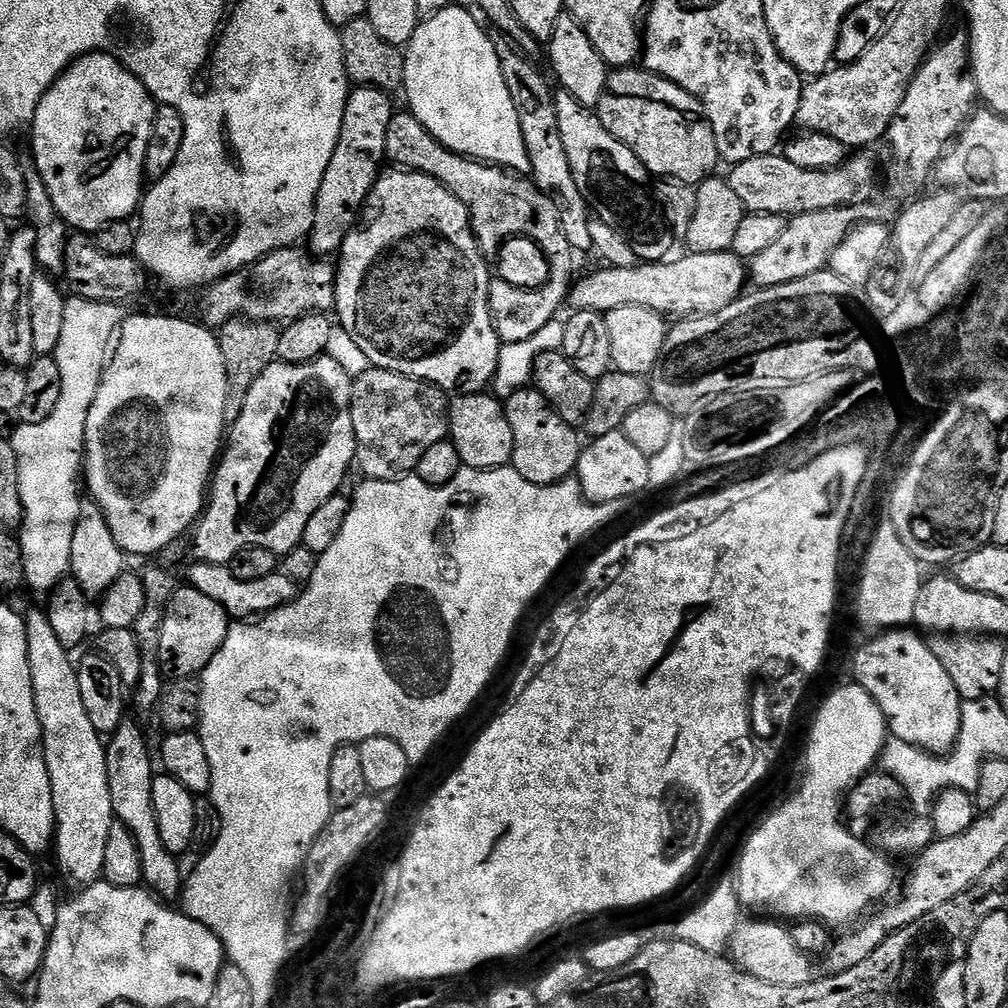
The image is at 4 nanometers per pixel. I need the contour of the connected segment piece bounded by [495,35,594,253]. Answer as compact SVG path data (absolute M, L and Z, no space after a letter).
M497 35L495 42L496 53L500 55L502 78L506 78L510 98L514 98L514 110L518 110L518 126L522 126L522 142L526 142L526 154L530 158L531 179L536 188L551 198L558 210L563 233L573 251L591 253L594 246L590 239L589 222L592 218L588 200L578 190L574 174L570 170L570 162L566 162L566 146L562 146L562 134L558 131L558 110L553 85L549 77L544 77L532 65L533 61L517 50L508 37Z

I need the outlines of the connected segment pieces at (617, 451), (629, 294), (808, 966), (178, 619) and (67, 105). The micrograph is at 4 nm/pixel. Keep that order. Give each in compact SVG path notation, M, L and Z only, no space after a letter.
M623 431L611 432L605 436L595 437L592 445L585 447L580 453L580 461L576 463L575 479L580 482L582 494L592 504L608 504L622 502L627 496L636 496L648 485L649 457L624 436Z
M692 252L687 255L681 260L640 262L634 268L600 266L585 280L577 279L573 283L571 307L577 312L606 314L618 310L618 306L646 306L665 318L687 318L726 310L726 306L740 299L745 291L746 264L735 252Z
M756 918L753 924L741 923L730 941L730 959L732 963L762 982L774 982L774 986L802 986L817 979L818 971L812 965L813 957L802 951L798 942L794 942L791 931L783 923L772 918Z
M191 586L177 587L160 627L158 663L161 669L172 678L199 677L206 670L206 666L210 666L214 654L218 654L222 642L226 642L229 627L228 611L218 606L214 598L206 598L206 594Z
M108 50L77 56L54 86L46 90L30 125L30 151L37 160L59 219L69 229L80 234L95 234L105 224L137 215L146 191L144 163L157 107L146 86L126 67L125 61L115 60Z

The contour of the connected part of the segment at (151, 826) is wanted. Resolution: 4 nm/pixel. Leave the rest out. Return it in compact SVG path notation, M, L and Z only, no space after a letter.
M132 718L125 719L124 723L118 726L118 730L112 733L110 739L107 741L106 747L108 750L106 762L108 763L108 773L110 774L112 814L119 823L126 826L126 830L130 830L130 834L134 834L134 838L138 842L138 854L142 854L143 883L157 897L179 897L182 889L185 887L186 876L185 873L180 873L180 864L176 861L179 860L177 853L166 850L166 846L162 842L162 834L158 834L158 818L154 814L154 778L157 773L152 769L152 760L154 764L153 749L152 752L148 749L148 740L144 737L143 730L132 721Z

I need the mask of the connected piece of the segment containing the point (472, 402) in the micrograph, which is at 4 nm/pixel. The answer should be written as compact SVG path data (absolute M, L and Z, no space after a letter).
M487 391L464 392L451 397L448 405L448 435L458 450L463 467L490 470L511 465L514 430L510 430L510 418L506 418L503 403Z

